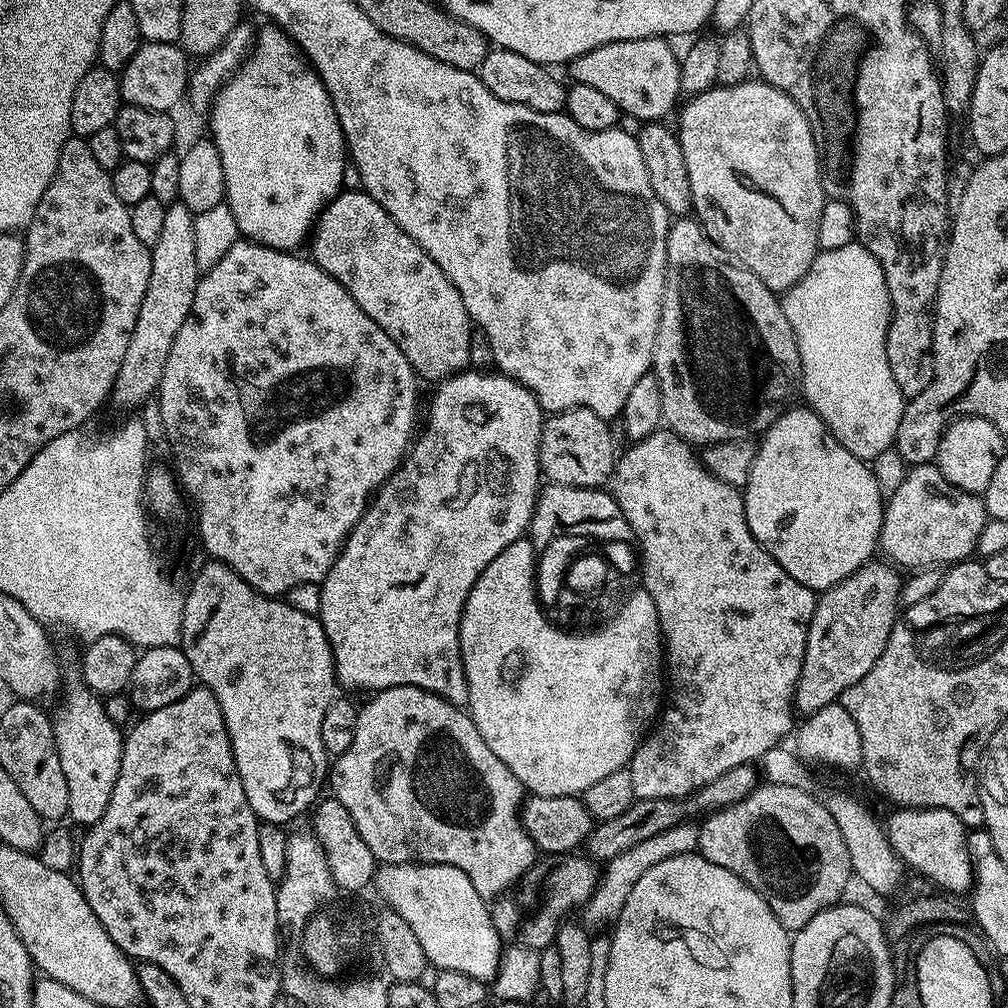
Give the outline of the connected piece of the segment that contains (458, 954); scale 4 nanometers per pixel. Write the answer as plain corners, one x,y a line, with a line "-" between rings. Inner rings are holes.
385,864
377,867
374,888
384,895
383,903
387,907
406,918
422,950
426,950
426,958
433,969
441,972
456,970
484,983
494,980
499,970
504,941
493,924
491,909
485,897
478,894
462,870
449,864

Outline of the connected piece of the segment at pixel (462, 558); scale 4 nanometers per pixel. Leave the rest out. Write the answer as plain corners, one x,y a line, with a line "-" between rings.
465,370
448,376
435,385
436,393
432,396
432,405
428,408
428,421
419,429
414,443
409,447
405,457
400,461
400,467
380,485
378,491
371,497
370,503
364,510
364,517
352,527
348,539
344,541
340,555
332,564
332,569
319,585
320,612
318,619
326,638
332,647
332,657
336,667
336,679
348,688
393,688
409,684
427,692
441,696
457,706
467,705
468,683
464,673
464,663
460,653
460,619
466,606
466,598
478,582
482,570
506,550
514,541
521,539
528,531
528,523
532,521
536,498
542,487
540,470
540,435
546,419
539,402
517,380
510,379
496,370

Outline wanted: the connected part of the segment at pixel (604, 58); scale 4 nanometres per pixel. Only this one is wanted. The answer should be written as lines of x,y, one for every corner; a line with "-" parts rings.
659,36
615,40
574,58
566,72
572,75
575,83
594,86
594,90
606,94
625,117
633,116
639,122
660,122
672,107
677,107
676,98
682,94
680,56
668,44
671,43

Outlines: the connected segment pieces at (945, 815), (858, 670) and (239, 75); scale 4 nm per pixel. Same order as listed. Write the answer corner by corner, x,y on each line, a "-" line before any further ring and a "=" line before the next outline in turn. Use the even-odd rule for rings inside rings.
901,808
883,821
890,846
909,869
933,880
937,889
949,894
967,893
974,883
972,859
968,853
968,837
958,814
941,808
=
869,562
833,588
819,593
814,614
806,634
806,654
802,658
802,674
798,674
794,708
807,714
822,706
837,703
843,692
850,690
878,662
890,630
896,625
900,608
902,576
891,563
=
267,26
255,33
254,43
250,55
229,80
216,91
216,97
212,99
212,107
207,113
210,138
218,150
218,158
222,158
222,174
226,174
226,190
224,199
237,223
239,235
245,240
252,240
255,244
265,244
271,248
277,248
283,252
291,252
299,249
299,244
309,239
310,233
316,223
316,217
335,196
340,195
344,188
344,169
346,167
346,145
344,131
338,122
338,114
334,110
334,102
326,90
326,86
320,81
316,69
308,63
299,48
292,42
292,38
280,28

